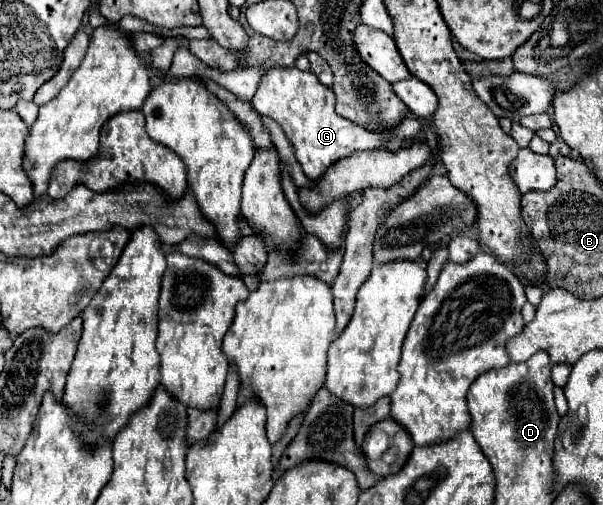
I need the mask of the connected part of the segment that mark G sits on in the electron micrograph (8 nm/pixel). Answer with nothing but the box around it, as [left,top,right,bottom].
[252,67,390,179]

